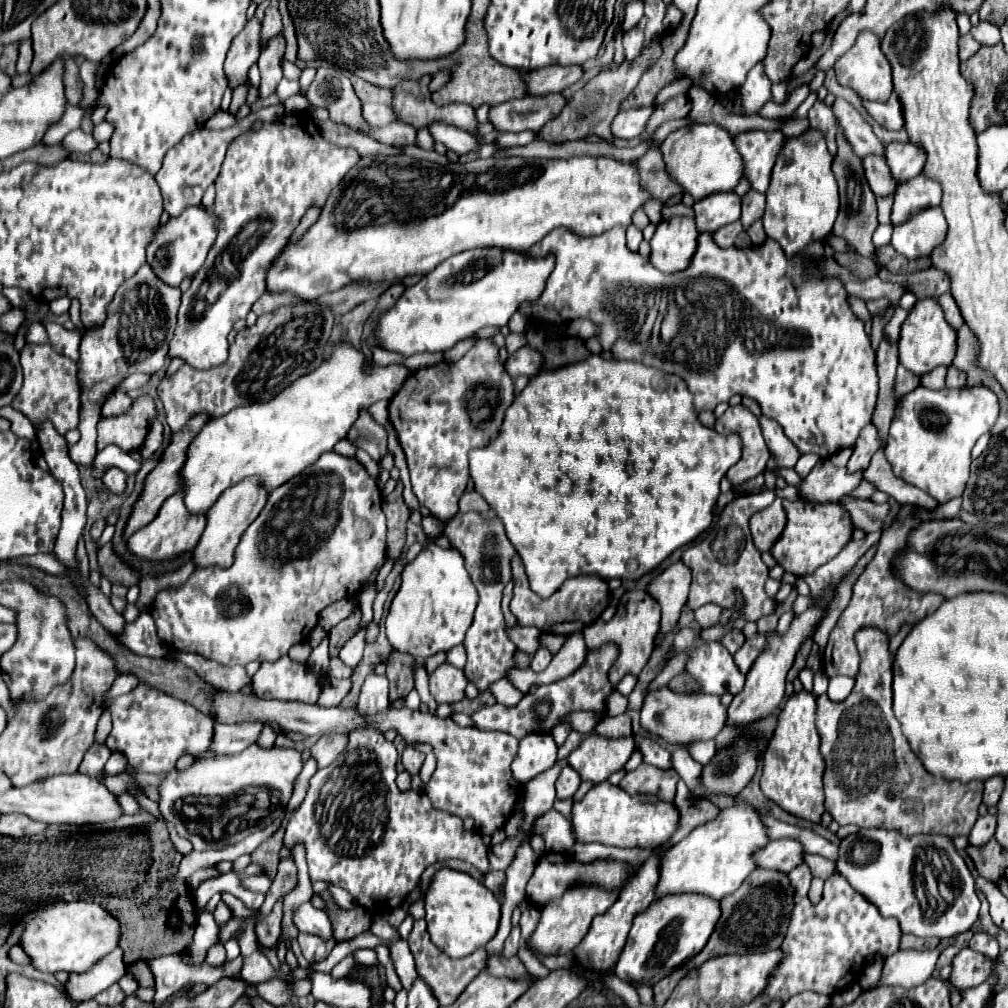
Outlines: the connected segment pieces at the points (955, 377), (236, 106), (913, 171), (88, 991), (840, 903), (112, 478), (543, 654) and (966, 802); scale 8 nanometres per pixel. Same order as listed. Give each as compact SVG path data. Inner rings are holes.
M954 366L948 368L948 374L946 374L946 386L948 388L962 388L966 384L966 374Z
M244 84L244 86L234 88L234 94L232 94L232 104L230 104L228 112L230 112L232 116L236 116L236 114L238 114L238 110L240 110L240 106L242 106L244 102L246 102L246 84Z
M890 142L886 146L886 162L892 176L898 182L904 182L922 172L924 150L920 150L920 146L912 146L912 142Z
M116 948L110 954L106 954L100 962L96 962L92 970L86 970L84 974L70 974L64 988L72 1000L86 1002L92 1000L96 994L108 990L124 974L126 966L122 966L122 950Z
M800 864L788 874L788 878L796 890L796 906L792 910L788 934L782 942L786 958L776 968L768 988L764 990L770 998L782 998L786 1002L790 996L804 990L830 996L862 974L868 954L892 956L898 950L902 932L896 918L882 918L876 906L868 904L868 900L856 892L848 880L838 874L838 870L834 870L834 874L824 882L824 894L816 906L808 900L812 878L810 868Z
M110 468L104 474L102 482L104 482L106 490L112 492L112 494L122 494L126 490L126 474L122 470L118 470L118 468Z
M540 648L540 650L536 652L536 656L532 658L530 668L532 668L534 672L542 672L542 670L550 664L550 660L552 660L552 654L550 654L546 648Z
M860 628L856 632L856 648L860 652L860 670L858 670L858 676L856 676L856 686L852 690L852 694L844 700L844 702L830 702L826 696L820 696L816 700L818 704L818 710L816 710L816 728L818 728L818 734L820 734L820 752L826 760L826 774L824 774L824 792L826 792L826 810L832 814L832 818L838 822L838 826L846 826L846 824L854 824L858 828L884 828L884 830L896 830L904 836L912 836L912 834L948 834L948 836L954 836L954 834L962 834L962 836L968 836L968 832L972 830L976 818L978 818L978 806L982 802L982 790L984 790L984 784L982 782L968 782L968 784L962 784L962 782L948 782L948 780L942 780L942 778L936 778L932 774L928 774L922 766L922 762L916 758L916 754L910 750L908 746L908 740L904 738L902 730L900 730L900 722L896 722L894 714L892 714L892 662L894 662L894 654L888 650L888 634L884 634L882 630L878 628ZM892 784L898 784L902 788L902 802L900 800L888 800L884 796L884 792L892 786Z

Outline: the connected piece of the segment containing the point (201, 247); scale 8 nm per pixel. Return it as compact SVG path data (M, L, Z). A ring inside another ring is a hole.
M192 206L184 210L182 216L170 218L166 226L156 230L156 238L148 246L148 264L162 282L168 282L168 286L180 286L184 278L194 276L204 264L206 254L216 240L216 218L210 212L212 210L204 210L202 206Z

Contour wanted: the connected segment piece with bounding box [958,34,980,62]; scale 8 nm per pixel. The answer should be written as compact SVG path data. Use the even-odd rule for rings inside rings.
M970 34L962 36L958 44L960 44L960 60L962 60L962 62L964 62L964 60L968 60L968 58L970 58L978 48L980 48L980 44L978 44Z

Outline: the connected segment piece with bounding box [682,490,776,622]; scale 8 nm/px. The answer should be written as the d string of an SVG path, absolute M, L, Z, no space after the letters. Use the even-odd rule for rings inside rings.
M764 490L758 496L734 498L720 512L720 518L712 526L712 532L704 534L704 540L696 542L692 548L686 548L682 552L682 562L692 572L690 596L686 602L690 612L694 612L696 608L708 602L714 602L722 608L734 608L736 592L742 594L744 604L740 606L740 612L748 622L756 622L762 616L768 616L776 610L774 600L764 592L764 582L768 580L768 566L762 562L760 552L756 550L748 528L750 516L770 506L774 498L776 498L774 490ZM708 548L712 550L712 554L708 554Z

